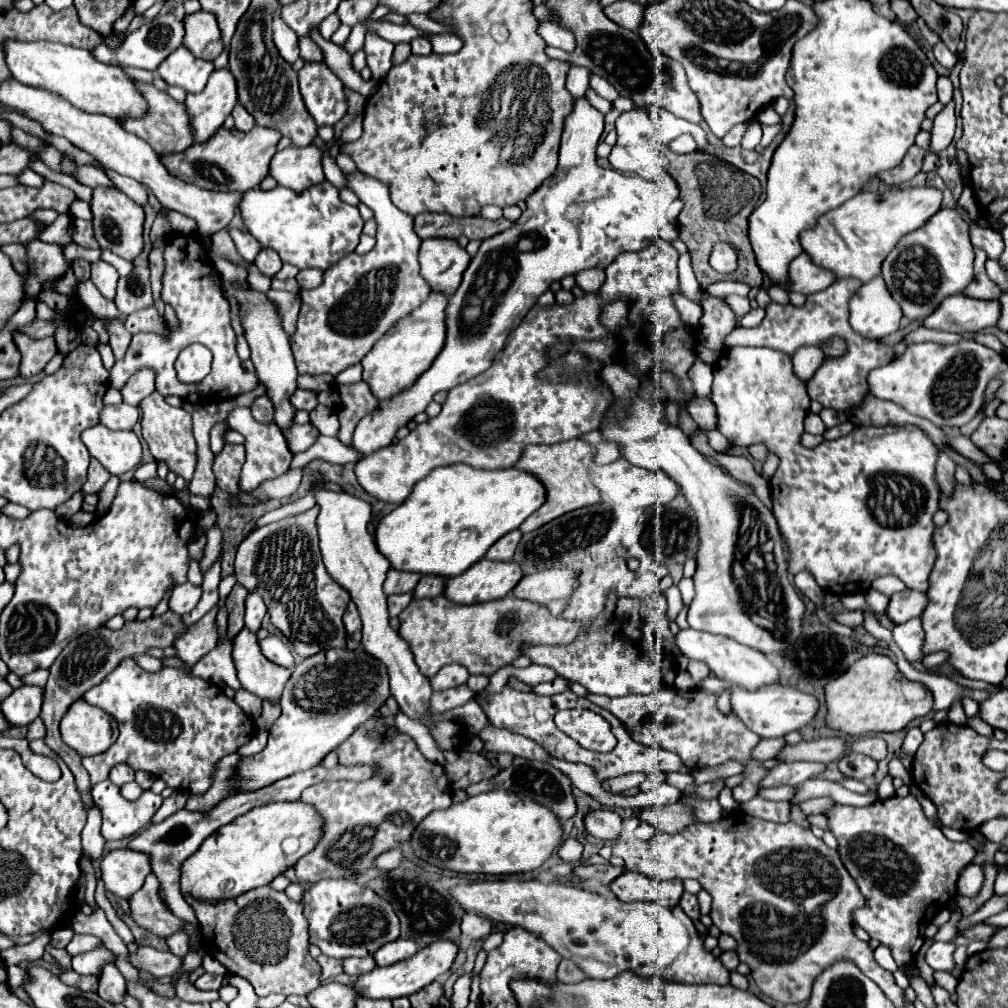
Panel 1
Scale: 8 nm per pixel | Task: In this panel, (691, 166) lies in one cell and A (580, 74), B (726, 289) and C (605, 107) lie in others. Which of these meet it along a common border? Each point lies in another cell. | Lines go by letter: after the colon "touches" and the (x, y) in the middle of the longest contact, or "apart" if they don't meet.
A: apart
B: touches (730, 280)
C: apart

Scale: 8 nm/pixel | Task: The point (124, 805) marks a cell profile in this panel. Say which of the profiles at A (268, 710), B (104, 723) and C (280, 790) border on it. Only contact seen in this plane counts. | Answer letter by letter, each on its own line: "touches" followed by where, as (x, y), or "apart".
A: apart
B: apart
C: touches (140, 829)

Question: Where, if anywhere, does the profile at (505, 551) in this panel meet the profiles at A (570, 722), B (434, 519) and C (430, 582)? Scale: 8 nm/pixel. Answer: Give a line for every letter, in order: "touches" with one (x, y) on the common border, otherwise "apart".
A: apart
B: touches (499, 538)
C: apart

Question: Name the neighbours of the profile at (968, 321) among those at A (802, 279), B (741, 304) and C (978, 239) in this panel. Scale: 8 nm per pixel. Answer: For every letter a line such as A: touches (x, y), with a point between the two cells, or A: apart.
A: apart
B: apart
C: apart

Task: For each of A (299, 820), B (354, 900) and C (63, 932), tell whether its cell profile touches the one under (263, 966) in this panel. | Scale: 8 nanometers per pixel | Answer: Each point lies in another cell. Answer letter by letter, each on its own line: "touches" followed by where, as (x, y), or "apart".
A: touches (226, 897)
B: touches (307, 922)
C: apart

